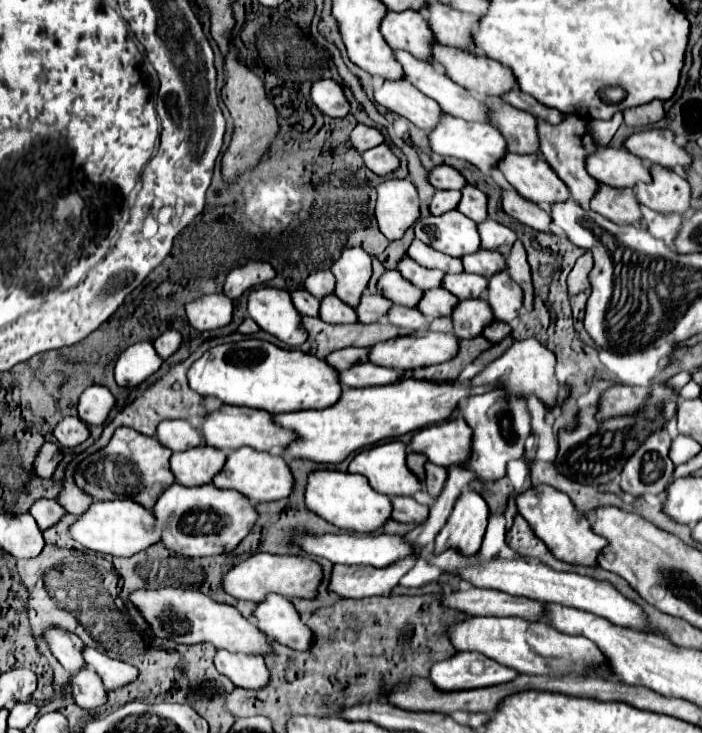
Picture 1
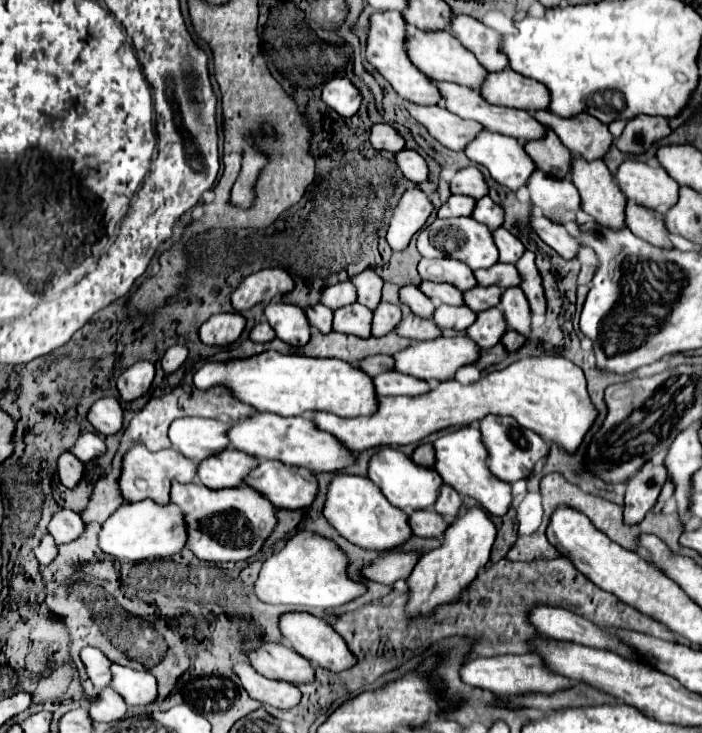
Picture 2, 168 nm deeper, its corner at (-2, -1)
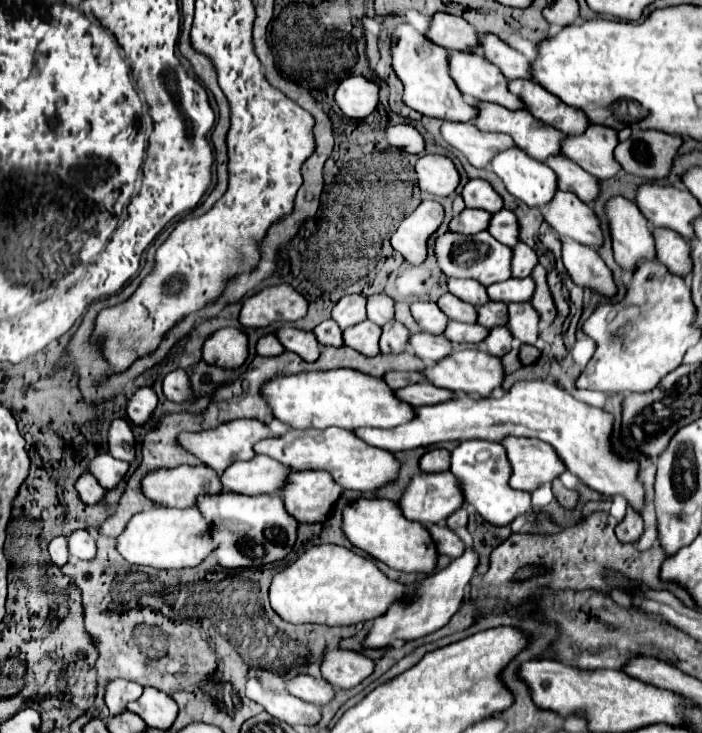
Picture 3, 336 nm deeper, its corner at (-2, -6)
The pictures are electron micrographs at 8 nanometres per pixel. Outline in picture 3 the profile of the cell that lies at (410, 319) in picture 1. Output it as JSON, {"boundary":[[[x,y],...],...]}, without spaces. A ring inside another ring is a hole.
{"boundary":[[[416,332],[410,336],[410,346],[414,348],[416,356],[426,364],[434,364],[434,360],[440,360],[452,352],[452,342],[444,336],[434,336],[428,332]]]}

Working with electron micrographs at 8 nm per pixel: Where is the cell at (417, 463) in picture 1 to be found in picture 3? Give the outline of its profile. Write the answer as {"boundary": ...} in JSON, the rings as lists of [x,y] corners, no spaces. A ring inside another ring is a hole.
{"boundary":[[[436,448],[426,452],[420,458],[420,470],[422,472],[444,472],[450,466],[450,452],[444,448]]]}

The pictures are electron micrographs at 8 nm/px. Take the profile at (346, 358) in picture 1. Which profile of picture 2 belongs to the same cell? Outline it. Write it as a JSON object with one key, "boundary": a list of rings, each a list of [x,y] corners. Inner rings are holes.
{"boundary":[[[388,355],[366,357],[366,359],[362,359],[362,363],[358,363],[358,367],[362,371],[366,371],[370,377],[376,377],[384,371],[394,371],[394,357],[388,357]]]}

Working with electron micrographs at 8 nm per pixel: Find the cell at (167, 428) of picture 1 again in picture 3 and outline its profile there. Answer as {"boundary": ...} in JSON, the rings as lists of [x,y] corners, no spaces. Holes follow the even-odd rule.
{"boundary":[[[234,420],[234,422],[226,422],[226,424],[220,424],[220,426],[216,426],[216,428],[210,428],[210,430],[198,430],[198,432],[188,432],[188,430],[184,430],[184,432],[180,432],[178,434],[178,444],[186,450],[186,452],[190,452],[190,454],[194,454],[202,464],[206,464],[206,466],[210,466],[212,470],[216,470],[216,472],[222,472],[222,470],[226,470],[232,462],[236,462],[236,460],[250,460],[252,456],[254,456],[254,452],[252,452],[252,446],[258,442],[258,440],[262,440],[262,438],[274,438],[274,436],[278,436],[278,434],[274,434],[272,430],[268,430],[260,420]]]}

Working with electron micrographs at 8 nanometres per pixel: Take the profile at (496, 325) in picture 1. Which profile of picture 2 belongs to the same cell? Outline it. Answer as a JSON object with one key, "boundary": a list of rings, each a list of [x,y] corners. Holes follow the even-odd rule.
{"boundary":[[[508,331],[508,333],[502,337],[502,343],[504,343],[504,347],[506,347],[508,351],[518,351],[518,349],[524,345],[524,341],[526,341],[526,337],[522,337],[522,335],[516,333],[516,331]]]}

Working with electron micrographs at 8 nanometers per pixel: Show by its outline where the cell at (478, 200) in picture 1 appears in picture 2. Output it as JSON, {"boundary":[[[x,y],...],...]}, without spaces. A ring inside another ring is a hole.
{"boundary":[[[482,197],[476,201],[472,217],[490,227],[490,231],[496,231],[504,223],[504,209],[496,205],[490,197]]]}

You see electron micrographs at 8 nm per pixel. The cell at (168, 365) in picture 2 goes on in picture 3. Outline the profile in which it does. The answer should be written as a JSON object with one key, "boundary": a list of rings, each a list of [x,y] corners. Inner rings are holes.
{"boundary":[[[176,368],[166,374],[164,394],[168,400],[174,400],[174,402],[182,402],[182,400],[190,398],[190,382],[188,382],[188,376],[182,368]]]}

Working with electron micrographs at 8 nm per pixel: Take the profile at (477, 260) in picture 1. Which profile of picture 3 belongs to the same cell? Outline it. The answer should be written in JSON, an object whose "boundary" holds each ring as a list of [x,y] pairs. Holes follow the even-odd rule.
{"boundary":[[[510,278],[502,280],[498,284],[486,286],[486,292],[490,300],[500,300],[500,302],[528,302],[534,294],[534,280],[532,278]]]}

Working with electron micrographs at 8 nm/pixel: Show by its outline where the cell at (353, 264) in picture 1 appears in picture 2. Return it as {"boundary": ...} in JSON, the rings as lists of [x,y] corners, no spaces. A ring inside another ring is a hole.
{"boundary":[[[366,269],[362,271],[362,275],[356,275],[352,279],[356,291],[358,291],[358,303],[362,303],[364,307],[368,307],[370,311],[374,311],[380,303],[380,297],[382,297],[382,285],[384,281],[376,275],[376,271],[372,269]]]}

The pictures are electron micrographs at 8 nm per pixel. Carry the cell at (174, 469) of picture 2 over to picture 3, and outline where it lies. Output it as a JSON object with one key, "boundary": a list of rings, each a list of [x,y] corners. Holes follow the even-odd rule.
{"boundary":[[[184,464],[184,466],[178,466],[178,468],[154,468],[154,470],[150,470],[150,474],[146,474],[140,480],[140,490],[148,500],[152,500],[160,506],[170,506],[170,508],[190,508],[190,506],[196,504],[196,498],[200,494],[224,492],[218,474],[204,464],[200,464],[200,466]]]}

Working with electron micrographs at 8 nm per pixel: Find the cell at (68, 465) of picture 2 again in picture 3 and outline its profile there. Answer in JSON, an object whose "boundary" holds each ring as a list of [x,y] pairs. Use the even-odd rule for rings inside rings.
{"boundary":[[[86,472],[84,476],[78,476],[74,488],[76,488],[80,500],[86,502],[86,504],[96,504],[96,502],[100,502],[100,498],[104,496],[104,488],[102,488],[102,486],[98,484],[98,480],[94,480],[94,476],[88,474],[88,472]]]}

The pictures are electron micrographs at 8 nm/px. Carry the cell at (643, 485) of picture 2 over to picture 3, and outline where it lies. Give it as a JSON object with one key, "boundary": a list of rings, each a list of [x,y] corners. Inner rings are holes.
{"boundary":[[[628,508],[626,518],[616,526],[616,536],[620,542],[636,542],[642,536],[642,530],[644,530],[642,514],[636,512],[634,508]]]}

